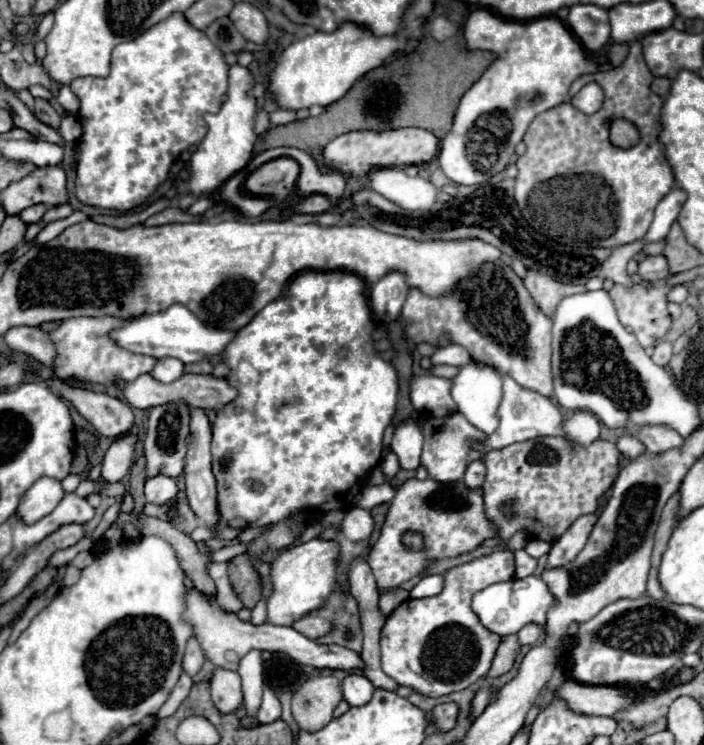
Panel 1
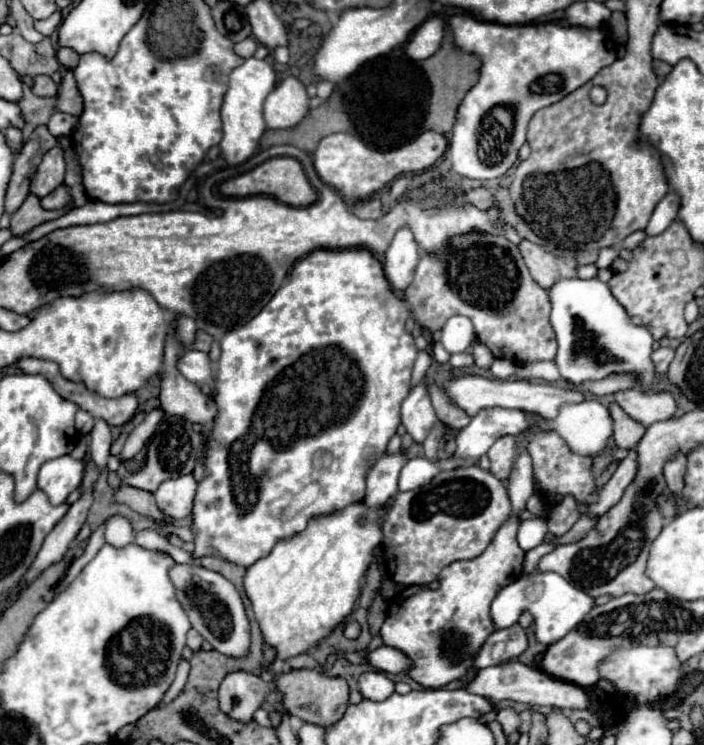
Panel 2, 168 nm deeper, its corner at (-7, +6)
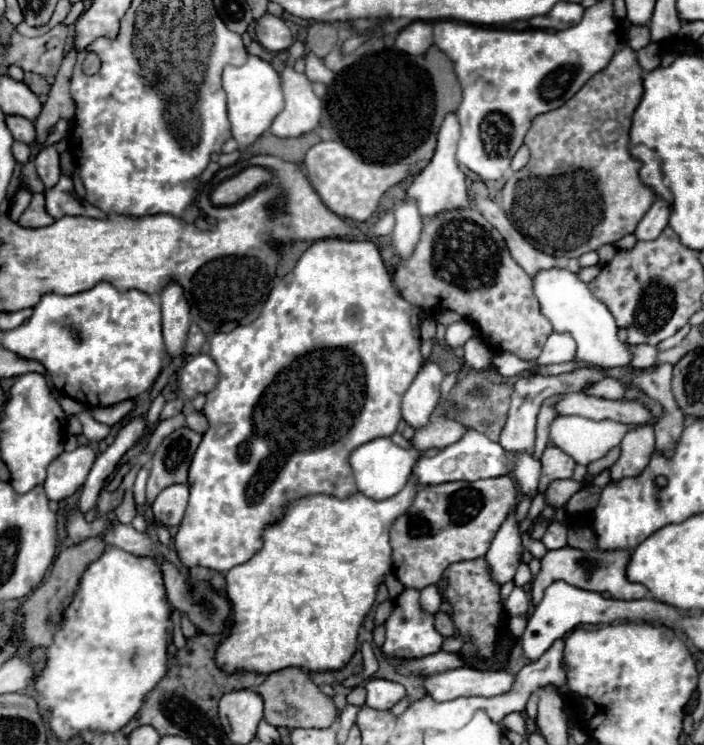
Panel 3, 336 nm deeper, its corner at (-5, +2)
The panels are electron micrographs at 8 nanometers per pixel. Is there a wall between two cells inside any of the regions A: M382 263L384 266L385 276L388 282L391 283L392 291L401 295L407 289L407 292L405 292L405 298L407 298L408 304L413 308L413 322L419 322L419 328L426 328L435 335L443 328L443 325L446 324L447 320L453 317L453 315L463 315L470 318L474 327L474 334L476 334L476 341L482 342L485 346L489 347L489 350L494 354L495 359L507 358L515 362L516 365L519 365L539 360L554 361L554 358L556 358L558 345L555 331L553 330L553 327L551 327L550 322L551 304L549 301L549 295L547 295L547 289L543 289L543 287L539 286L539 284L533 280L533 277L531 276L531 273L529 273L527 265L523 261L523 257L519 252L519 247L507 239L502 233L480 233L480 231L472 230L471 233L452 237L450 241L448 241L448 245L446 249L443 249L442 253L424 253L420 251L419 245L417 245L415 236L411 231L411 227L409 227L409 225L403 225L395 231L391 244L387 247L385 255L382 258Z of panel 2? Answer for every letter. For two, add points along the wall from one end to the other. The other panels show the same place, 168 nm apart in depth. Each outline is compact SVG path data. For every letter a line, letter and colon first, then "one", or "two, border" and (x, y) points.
A: two, border (421, 252), (410, 284), (405, 288)

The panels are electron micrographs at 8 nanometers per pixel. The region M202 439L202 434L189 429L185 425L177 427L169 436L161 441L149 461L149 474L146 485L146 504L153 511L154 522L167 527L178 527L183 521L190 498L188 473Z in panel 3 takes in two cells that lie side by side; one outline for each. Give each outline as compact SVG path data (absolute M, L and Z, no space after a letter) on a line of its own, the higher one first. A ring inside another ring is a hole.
M183 425L161 441L148 464L146 504L153 505L158 494L168 486L188 483L191 461L201 439L202 434Z
M188 483L172 484L157 496L153 505L154 522L167 527L178 527L183 521L190 498Z

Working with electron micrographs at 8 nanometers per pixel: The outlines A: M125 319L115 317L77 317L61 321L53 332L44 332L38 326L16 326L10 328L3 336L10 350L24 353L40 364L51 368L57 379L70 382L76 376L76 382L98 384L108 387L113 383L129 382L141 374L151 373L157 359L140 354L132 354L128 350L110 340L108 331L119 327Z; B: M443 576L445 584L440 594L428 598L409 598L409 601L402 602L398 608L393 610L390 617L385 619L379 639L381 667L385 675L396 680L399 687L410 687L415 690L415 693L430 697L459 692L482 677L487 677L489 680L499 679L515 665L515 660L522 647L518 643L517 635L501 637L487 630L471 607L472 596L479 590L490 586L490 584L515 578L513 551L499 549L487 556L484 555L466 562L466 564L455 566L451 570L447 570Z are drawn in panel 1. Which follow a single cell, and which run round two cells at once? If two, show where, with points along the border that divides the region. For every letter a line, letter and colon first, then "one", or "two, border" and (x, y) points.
A: two, border (49, 332), (51, 341), (57, 351), (54, 370)
B: two, border (501, 637), (495, 649), (489, 670), (486, 673), (487, 676)

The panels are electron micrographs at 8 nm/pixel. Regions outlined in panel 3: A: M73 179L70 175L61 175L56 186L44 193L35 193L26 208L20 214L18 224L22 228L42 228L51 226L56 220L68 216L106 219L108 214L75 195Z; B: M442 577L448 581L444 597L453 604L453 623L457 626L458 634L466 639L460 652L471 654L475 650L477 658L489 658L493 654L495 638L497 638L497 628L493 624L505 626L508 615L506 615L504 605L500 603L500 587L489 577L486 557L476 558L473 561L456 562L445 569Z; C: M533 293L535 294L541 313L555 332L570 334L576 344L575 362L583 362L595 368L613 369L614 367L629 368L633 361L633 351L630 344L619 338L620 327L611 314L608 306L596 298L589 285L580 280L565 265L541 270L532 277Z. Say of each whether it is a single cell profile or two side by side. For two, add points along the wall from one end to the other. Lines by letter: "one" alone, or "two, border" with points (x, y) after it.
A: two, border (44, 193), (44, 209), (55, 220)
B: one
C: one

